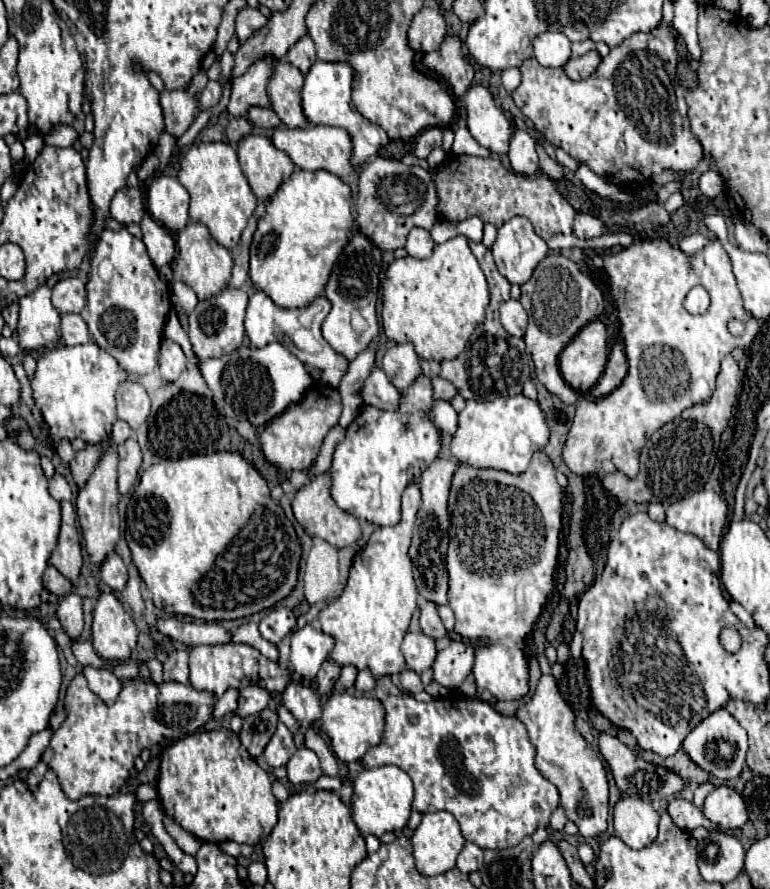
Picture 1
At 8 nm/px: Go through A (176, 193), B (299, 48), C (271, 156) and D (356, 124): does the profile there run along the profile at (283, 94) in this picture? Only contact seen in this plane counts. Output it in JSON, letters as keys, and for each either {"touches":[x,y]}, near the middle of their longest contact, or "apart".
{"A":"apart","B":{"touches":[294,66]},"C":"apart","D":{"touches":[300,102]}}

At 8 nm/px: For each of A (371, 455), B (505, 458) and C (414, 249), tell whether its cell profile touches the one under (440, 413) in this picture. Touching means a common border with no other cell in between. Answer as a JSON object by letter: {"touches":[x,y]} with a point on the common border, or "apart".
{"A":{"touches":[433,420]},"B":{"touches":[457,425]},"C":"apart"}

